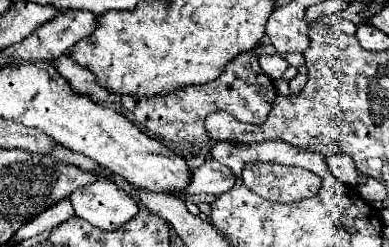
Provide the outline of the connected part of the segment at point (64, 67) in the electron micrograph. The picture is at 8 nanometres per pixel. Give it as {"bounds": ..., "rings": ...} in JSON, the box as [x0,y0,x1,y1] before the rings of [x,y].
{"bounds":[53,52,275,144],"rings":[[[243,52],[237,58],[233,58],[225,66],[223,74],[217,80],[213,80],[205,86],[199,86],[199,88],[197,86],[183,88],[183,90],[177,90],[177,94],[167,94],[163,98],[139,98],[139,96],[115,94],[103,86],[97,86],[95,76],[87,68],[81,68],[75,62],[71,62],[69,56],[53,60],[53,66],[59,70],[59,74],[65,74],[65,78],[71,82],[71,86],[77,94],[91,96],[99,104],[101,102],[119,102],[123,108],[133,112],[135,120],[141,126],[145,126],[145,132],[149,132],[151,136],[155,136],[159,140],[167,140],[167,142],[209,144],[211,138],[205,130],[205,118],[219,110],[229,112],[239,122],[261,124],[261,122],[265,122],[267,114],[271,112],[271,104],[275,100],[273,80],[263,74],[263,70],[259,68],[257,56],[253,56],[251,52],[249,54]]]}

